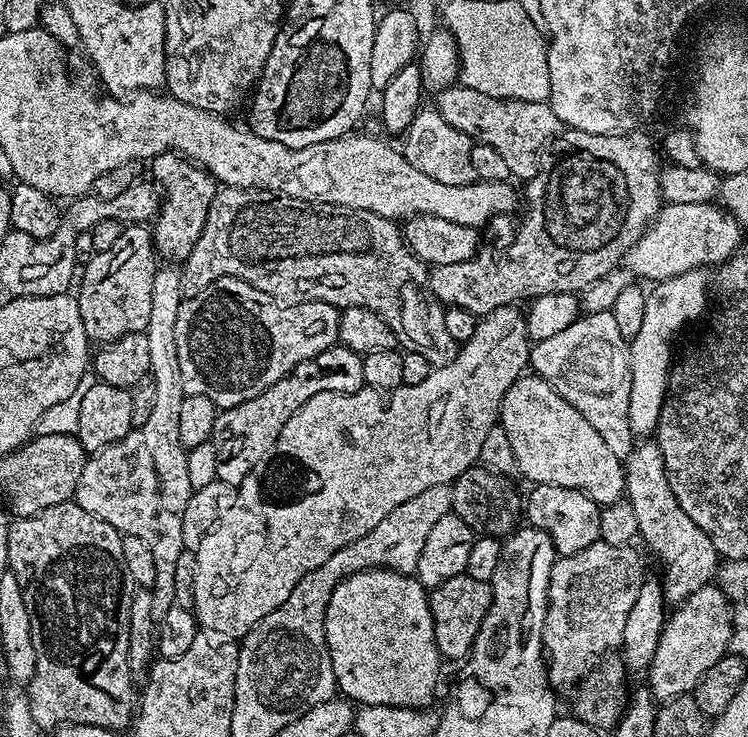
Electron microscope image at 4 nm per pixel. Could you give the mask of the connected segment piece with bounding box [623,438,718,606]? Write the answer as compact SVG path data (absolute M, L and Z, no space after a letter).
M648 438L637 443L623 461L623 466L624 490L628 504L634 506L634 514L638 518L639 539L648 543L649 550L660 563L665 601L679 606L683 600L690 598L690 594L694 594L694 590L702 590L702 586L713 583L718 572L716 547L696 525L694 518L678 506L674 490L670 490L662 450L655 439Z

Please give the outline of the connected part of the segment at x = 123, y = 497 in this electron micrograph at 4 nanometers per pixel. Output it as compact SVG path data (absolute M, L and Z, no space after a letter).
M176 266L157 267L150 322L144 329L146 342L150 342L154 410L150 410L150 418L135 425L126 438L87 457L74 495L75 504L82 506L82 510L94 514L94 518L102 518L102 522L110 522L124 536L142 538L142 542L150 546L156 575L152 587L152 613L157 622L176 602L174 570L178 566L178 554L186 550L182 542L182 514L194 491L190 486L190 474L186 474L188 453L178 438L178 414L185 394L182 370L178 367L178 337L174 329L178 327L181 299L181 269Z

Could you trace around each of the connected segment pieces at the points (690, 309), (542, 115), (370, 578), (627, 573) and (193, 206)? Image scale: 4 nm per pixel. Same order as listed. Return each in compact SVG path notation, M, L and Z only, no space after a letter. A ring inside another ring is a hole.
M695 268L686 274L678 274L669 280L659 281L653 292L647 293L646 315L642 326L632 341L632 378L630 396L630 426L636 438L648 438L655 433L664 408L664 398L668 395L668 377L672 371L672 339L692 318L703 314L706 304L706 284L710 282L707 271Z
M463 86L443 88L435 93L434 107L456 130L462 130L477 144L494 146L498 155L510 166L510 177L527 182L534 178L538 157L556 139L562 125L547 102L499 100L490 94L478 94ZM540 152L540 153L539 153ZM537 155L537 156L536 156Z
M367 568L353 576L347 576L342 583L330 594L330 606L326 606L324 615L324 637L328 643L328 653L334 666L334 678L339 695L355 702L357 705L373 704L374 706L394 706L395 708L415 708L421 703L420 696L428 696L436 688L440 680L440 664L442 657L436 639L434 638L434 618L428 605L429 589L425 588L415 575L403 572L393 572L390 568Z
M605 540L578 550L573 556L561 556L552 567L550 590L548 591L548 613L544 623L544 646L550 659L547 661L548 678L553 689L571 689L592 671L601 658L607 657L611 648L619 649L624 643L626 617L634 607L634 598L642 590L646 578L644 564L632 546L614 546Z
M164 152L161 156L153 156L150 167L151 179L162 193L159 211L150 228L152 243L157 253L163 259L164 256L168 259L165 261L183 262L188 259L190 250L194 250L194 242L198 242L202 226L206 226L206 214L210 214L210 202L218 191L218 181L199 164L192 163L179 152Z

